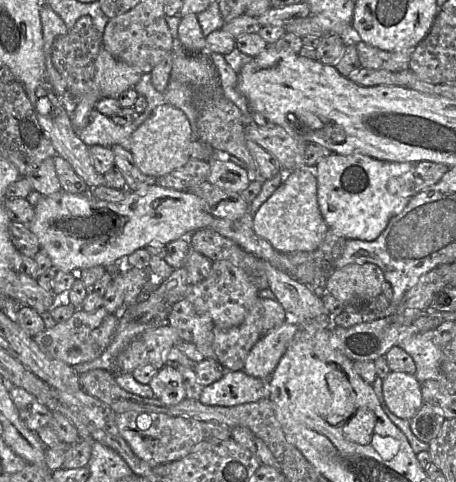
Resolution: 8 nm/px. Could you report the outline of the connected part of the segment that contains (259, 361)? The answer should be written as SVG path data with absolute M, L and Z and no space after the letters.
M292 319L268 332L254 344L242 370L252 377L268 379L298 332L299 324Z

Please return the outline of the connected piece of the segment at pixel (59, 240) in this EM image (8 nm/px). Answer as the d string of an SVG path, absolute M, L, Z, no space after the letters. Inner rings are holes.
M153 183L130 192L125 199L118 202L101 201L92 196L63 190L43 196L34 206L34 218L28 226L56 271L77 273L94 266L112 269L139 248L149 245L167 246L172 241L188 238L194 231L208 228L214 219L215 217L205 210L204 203L193 193L164 188Z

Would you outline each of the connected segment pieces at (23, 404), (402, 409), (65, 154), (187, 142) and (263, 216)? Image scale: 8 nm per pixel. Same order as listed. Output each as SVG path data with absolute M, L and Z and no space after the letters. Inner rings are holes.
M9 385L9 394L26 427L36 432L48 426L53 412L25 389Z
M391 371L382 380L382 389L388 409L408 422L424 404L415 375Z
M37 87L34 97L29 100L57 155L69 162L89 188L106 185L103 175L94 168L89 147L76 135L70 117L63 107L61 97L57 96L52 89L47 93L43 87ZM39 97L48 97L50 102L48 114L38 111L36 102Z
M164 103L132 133L131 154L138 169L150 178L158 178L183 166L190 159L193 131L183 111Z
M304 167L285 173L281 186L253 216L252 229L278 252L290 255L296 252L315 251L329 229L318 206L315 171Z

